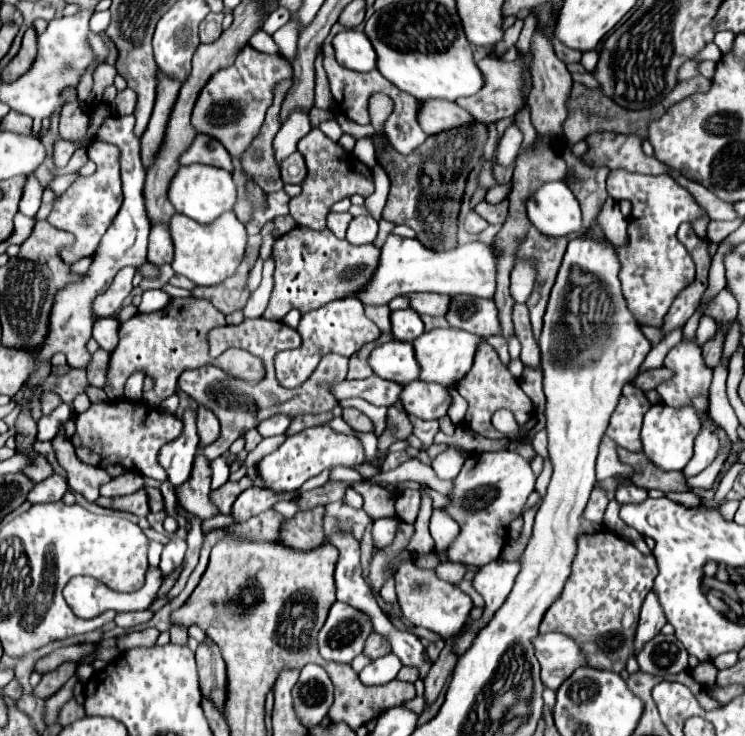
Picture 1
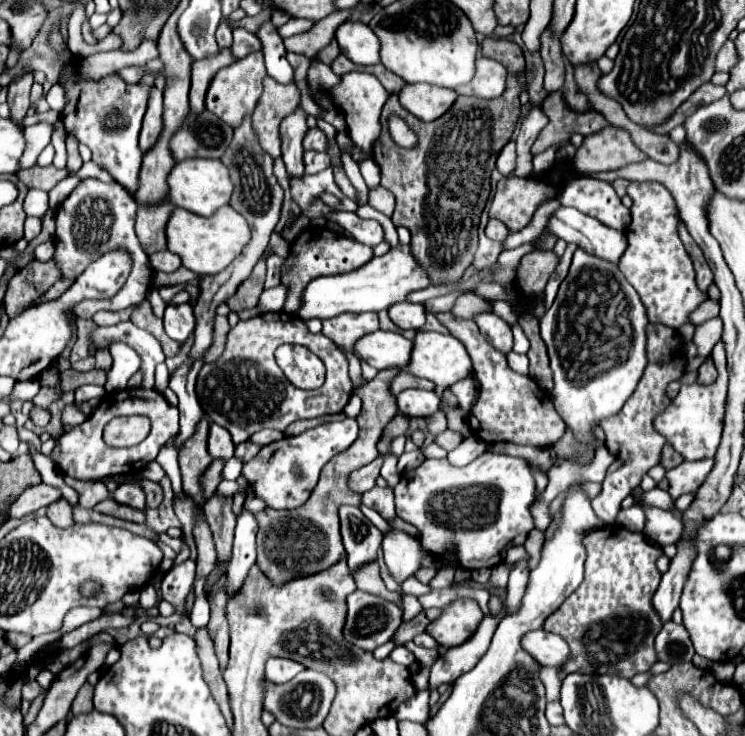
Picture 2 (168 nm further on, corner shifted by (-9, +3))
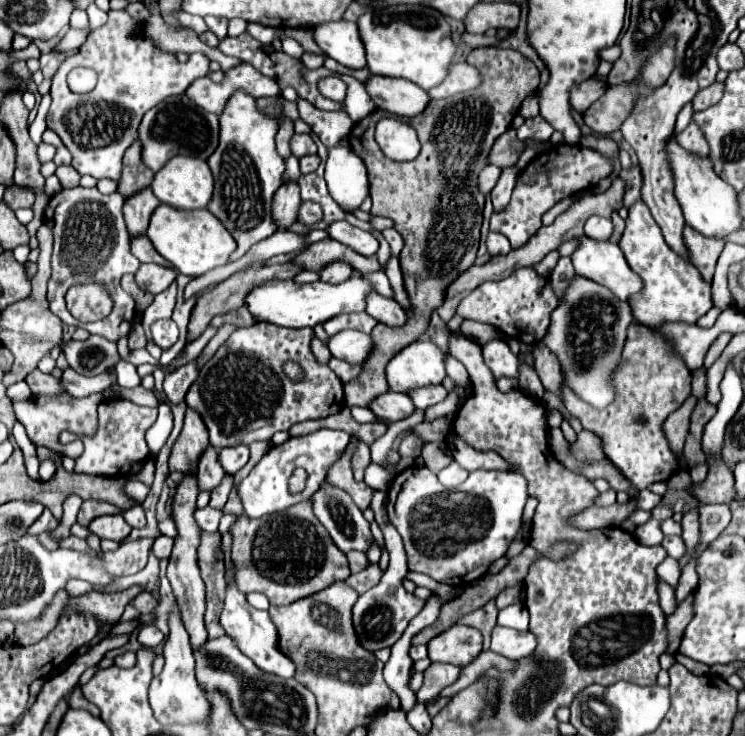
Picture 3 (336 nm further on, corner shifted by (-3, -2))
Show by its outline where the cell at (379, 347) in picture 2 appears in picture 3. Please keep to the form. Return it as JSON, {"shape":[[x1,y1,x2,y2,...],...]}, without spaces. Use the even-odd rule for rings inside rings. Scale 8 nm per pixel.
{"shape":[[345,330,337,332,337,336,331,336,327,340,327,348,339,360,345,360,349,364,363,364,373,348,373,342,369,334,357,330]]}

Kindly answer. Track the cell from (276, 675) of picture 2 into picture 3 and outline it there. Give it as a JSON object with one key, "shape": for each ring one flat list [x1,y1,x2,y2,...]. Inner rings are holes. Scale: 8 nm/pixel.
{"shape":[[235,582,227,590,227,598,225,598,225,606,223,606,219,624,223,626,225,634,235,640,237,648,245,656,249,656,261,670,265,670,269,674,277,674,281,678,291,678,295,674,295,664,277,648,277,628,271,622,269,614,263,612,263,610,255,610,253,606,249,606,247,600,245,600,245,594,241,594,237,590]]}

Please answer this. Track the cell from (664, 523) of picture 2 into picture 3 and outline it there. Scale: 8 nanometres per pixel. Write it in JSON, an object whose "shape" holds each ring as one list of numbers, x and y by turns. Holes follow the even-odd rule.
{"shape":[[665,536,661,546,667,550,667,554,675,560,681,560,681,556,685,556,685,544,681,540,681,536]]}

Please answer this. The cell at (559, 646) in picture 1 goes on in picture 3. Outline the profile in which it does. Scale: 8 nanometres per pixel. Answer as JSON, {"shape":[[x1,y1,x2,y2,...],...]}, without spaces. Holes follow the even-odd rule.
{"shape":[[495,626,491,632,491,650,509,660,531,656,535,646,537,646,537,640,533,638,531,632,519,632,505,626]]}

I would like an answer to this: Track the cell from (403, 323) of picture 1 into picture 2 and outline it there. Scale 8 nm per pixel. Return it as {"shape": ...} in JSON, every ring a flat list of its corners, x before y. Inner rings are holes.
{"shape":[[395,303,389,307,391,321,401,329,415,329,419,331,425,325,425,307,417,303]]}

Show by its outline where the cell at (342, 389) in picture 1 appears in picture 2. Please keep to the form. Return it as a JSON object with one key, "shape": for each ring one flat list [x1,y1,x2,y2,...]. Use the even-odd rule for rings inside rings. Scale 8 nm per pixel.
{"shape":[[401,371,393,381,391,381,391,393,397,397,401,391,405,391,405,389,409,389,409,387,419,387,419,389,433,389,435,385,431,383,431,381,427,381,427,379,419,379,419,377,415,377,415,375,411,375,411,373,407,373,407,371]]}

